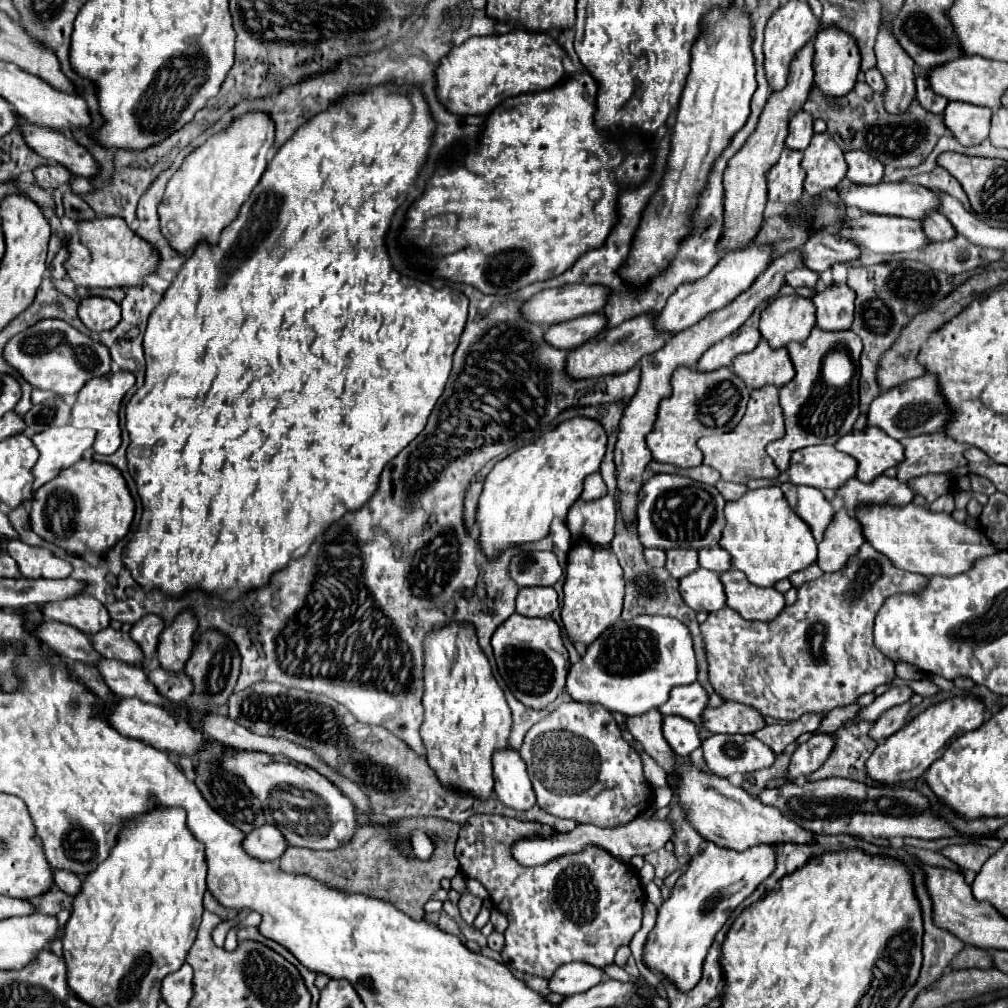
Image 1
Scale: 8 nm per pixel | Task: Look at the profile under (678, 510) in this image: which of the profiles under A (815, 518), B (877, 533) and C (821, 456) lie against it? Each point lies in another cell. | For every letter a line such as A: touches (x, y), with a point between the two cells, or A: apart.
A: apart
B: apart
C: apart

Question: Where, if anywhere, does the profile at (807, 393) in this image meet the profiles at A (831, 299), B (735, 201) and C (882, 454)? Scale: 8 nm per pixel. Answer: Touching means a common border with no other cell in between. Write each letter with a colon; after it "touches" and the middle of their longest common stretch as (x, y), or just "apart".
A: touches (831, 331)
B: apart
C: touches (843, 435)

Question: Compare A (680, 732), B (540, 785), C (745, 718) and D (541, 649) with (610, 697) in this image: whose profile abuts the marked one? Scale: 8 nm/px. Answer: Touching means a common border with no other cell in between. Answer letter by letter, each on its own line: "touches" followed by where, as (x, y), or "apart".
A: touches (682, 717)
B: touches (593, 703)
C: touches (700, 714)
D: touches (565, 677)

